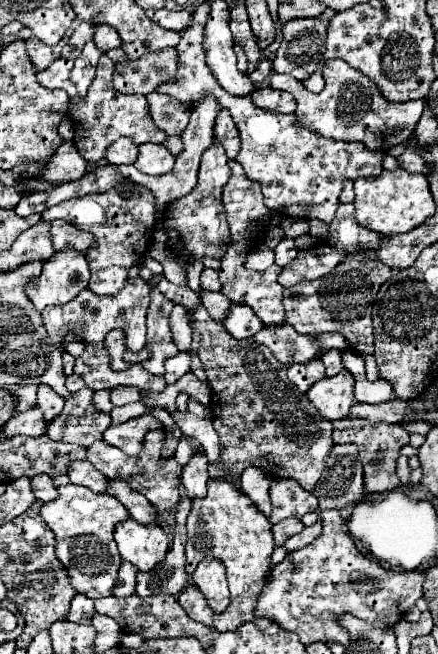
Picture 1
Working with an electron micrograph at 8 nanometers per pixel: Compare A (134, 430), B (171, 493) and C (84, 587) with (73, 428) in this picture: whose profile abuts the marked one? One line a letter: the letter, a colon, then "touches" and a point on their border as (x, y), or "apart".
A: touches (104, 432)
B: touches (94, 442)
C: apart

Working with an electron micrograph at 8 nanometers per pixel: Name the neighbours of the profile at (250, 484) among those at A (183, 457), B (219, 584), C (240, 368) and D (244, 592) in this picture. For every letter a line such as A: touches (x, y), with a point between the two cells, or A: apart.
A: apart
B: apart
C: touches (259, 468)
D: touches (253, 502)

